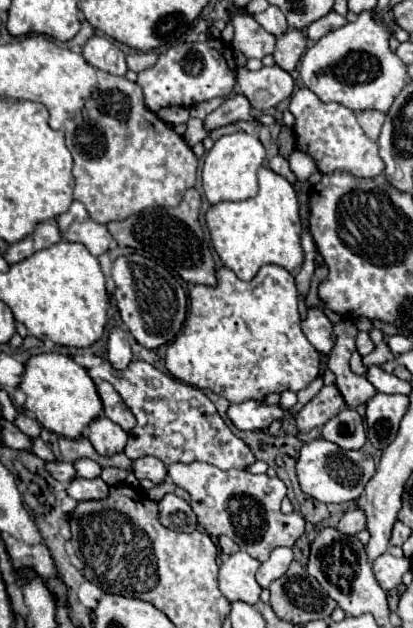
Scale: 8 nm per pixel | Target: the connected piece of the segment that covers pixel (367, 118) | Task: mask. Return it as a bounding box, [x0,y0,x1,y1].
[358,111,386,141]

